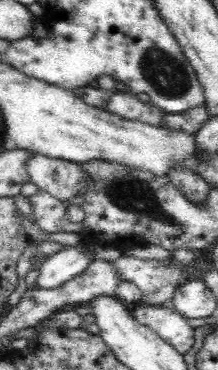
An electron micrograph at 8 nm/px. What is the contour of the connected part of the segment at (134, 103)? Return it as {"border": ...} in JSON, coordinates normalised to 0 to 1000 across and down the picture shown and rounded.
{"border":[[[528,246],[486,273],[468,297],[541,308],[560,319],[633,324],[688,338],[739,341],[752,305],[734,292],[697,284],[697,276],[651,276],[596,249]]]}

